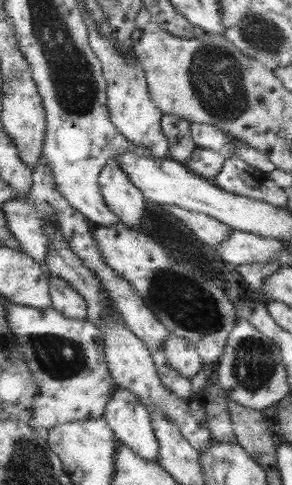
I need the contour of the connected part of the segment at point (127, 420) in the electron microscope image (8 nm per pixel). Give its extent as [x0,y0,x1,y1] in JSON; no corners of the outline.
[102,388,160,464]

